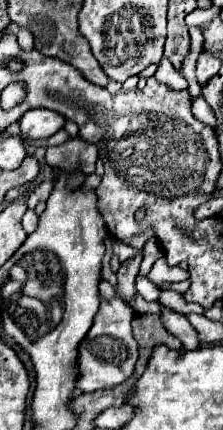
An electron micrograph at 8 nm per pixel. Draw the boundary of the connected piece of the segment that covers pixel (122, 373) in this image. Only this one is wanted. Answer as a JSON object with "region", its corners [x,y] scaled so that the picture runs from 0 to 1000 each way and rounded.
{"region":[[[516,688],[489,702],[453,693],[453,712],[426,735],[426,749],[354,805],[354,870],[363,874],[354,874],[345,902],[363,912],[507,902],[596,874],[605,842],[623,833],[623,805],[587,767],[596,730],[605,730],[596,716],[570,712],[543,693]]]}

